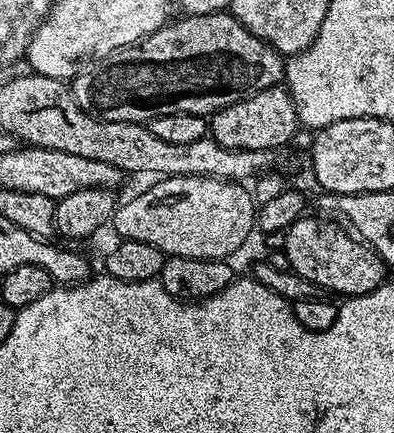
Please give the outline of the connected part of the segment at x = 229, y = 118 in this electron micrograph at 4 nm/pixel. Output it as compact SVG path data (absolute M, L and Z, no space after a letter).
M281 85L261 90L252 98L225 106L208 118L209 137L229 150L278 150L285 142L289 143L299 130L294 97Z

